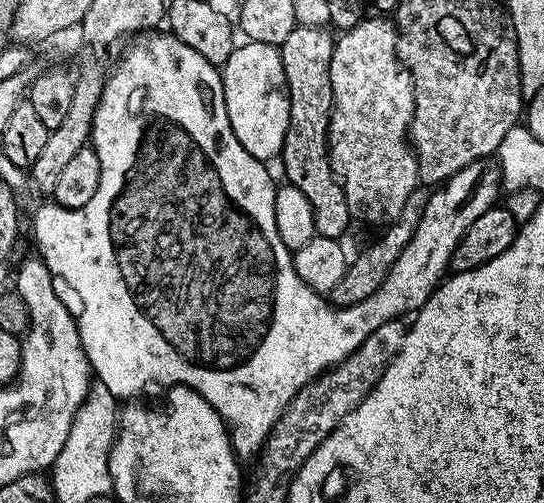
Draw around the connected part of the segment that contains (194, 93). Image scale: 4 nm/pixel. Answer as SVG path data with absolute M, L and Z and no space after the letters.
M155 31L144 36L127 53L127 58L116 67L103 84L103 94L99 100L97 111L93 115L91 124L90 148L95 150L97 159L101 159L101 183L97 187L97 195L85 203L80 209L65 209L50 207L43 209L39 217L43 226L35 233L35 245L38 256L42 257L52 277L63 281L75 292L80 301L77 324L79 338L83 350L91 364L92 374L98 384L109 387L112 391L123 393L143 393L147 385L156 381L162 387L184 385L200 393L221 415L227 425L227 434L231 437L231 445L235 448L235 456L240 459L254 458L267 441L271 429L277 419L287 410L289 403L305 387L308 381L317 379L322 373L340 365L381 323L389 323L402 318L402 313L414 315L420 307L431 298L431 294L439 288L451 264L451 256L465 231L473 223L473 219L481 219L485 211L496 208L495 201L501 194L499 180L499 162L495 159L484 159L469 163L457 175L453 175L444 184L438 186L428 196L425 211L417 223L417 231L413 231L413 239L405 243L405 251L397 259L395 266L389 271L385 283L377 287L377 291L369 299L358 301L355 305L336 307L325 300L324 294L317 293L307 286L297 275L292 250L281 243L281 235L277 235L277 219L275 218L275 190L276 182L271 182L267 174L268 166L264 162L249 155L248 151L238 142L230 126L229 115L226 113L225 95L223 94L220 70L210 65L197 51L185 47L170 32Z

